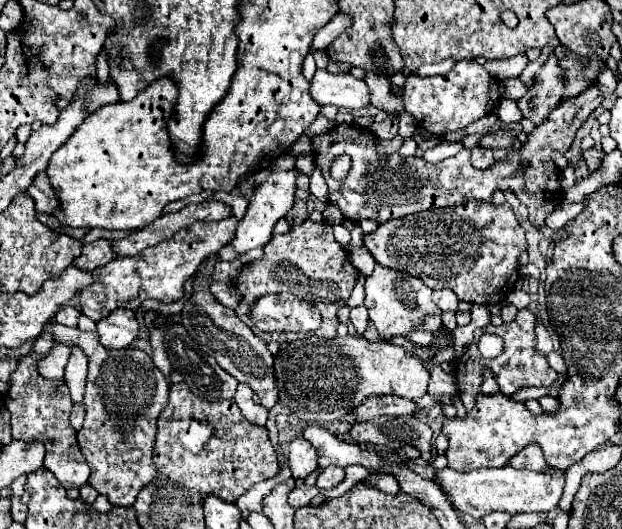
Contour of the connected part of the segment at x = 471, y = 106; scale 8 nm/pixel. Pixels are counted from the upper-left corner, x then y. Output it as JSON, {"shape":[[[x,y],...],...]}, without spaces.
{"shape":[[[460,60],[444,76],[422,78],[418,74],[408,74],[404,82],[402,100],[404,100],[404,110],[416,118],[418,128],[424,128],[434,136],[444,136],[446,132],[462,130],[470,122],[486,114],[492,114],[500,102],[500,84],[478,62]]]}

